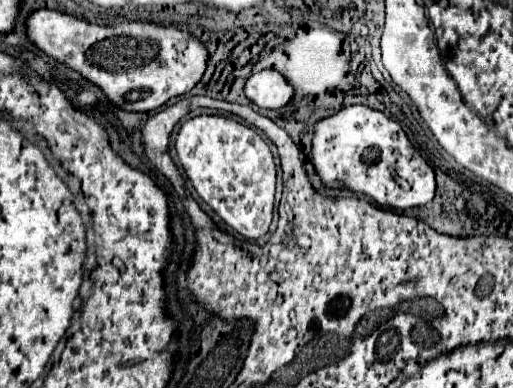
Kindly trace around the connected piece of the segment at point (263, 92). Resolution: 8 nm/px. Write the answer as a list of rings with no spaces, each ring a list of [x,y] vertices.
[[[260,70],[244,84],[246,98],[258,108],[282,108],[292,98],[292,86],[276,70]]]

